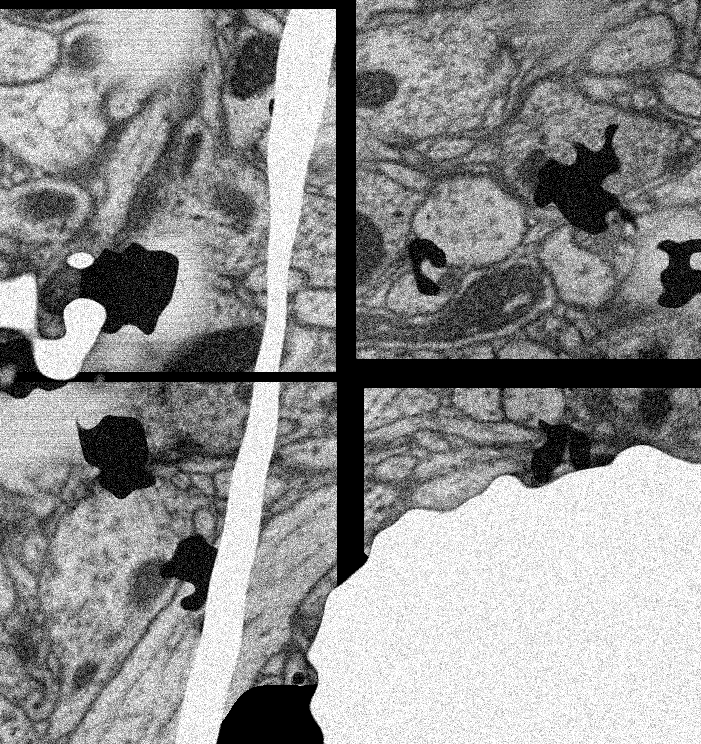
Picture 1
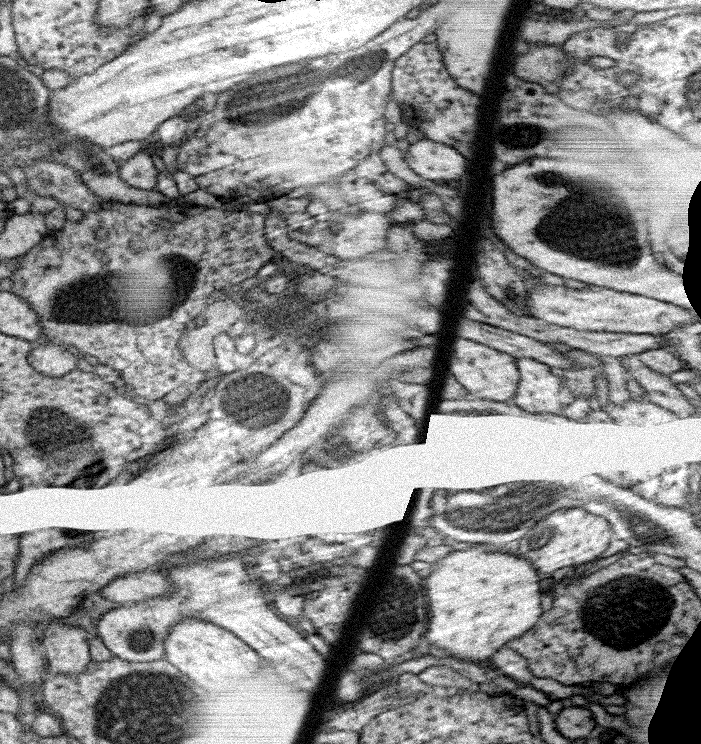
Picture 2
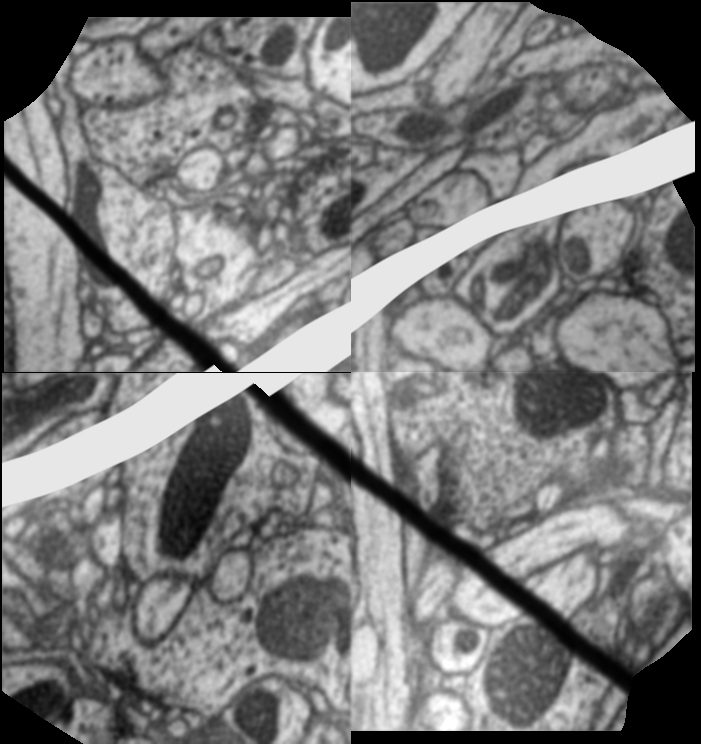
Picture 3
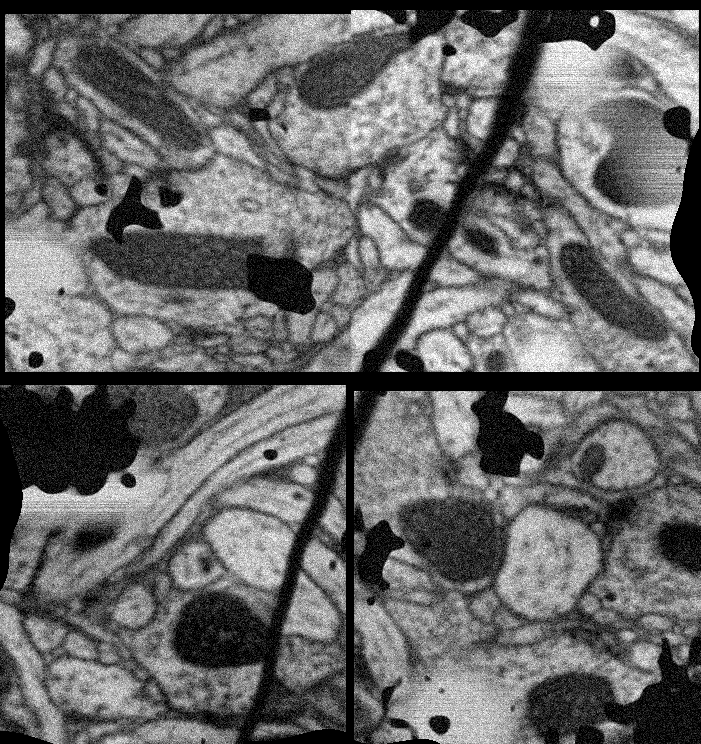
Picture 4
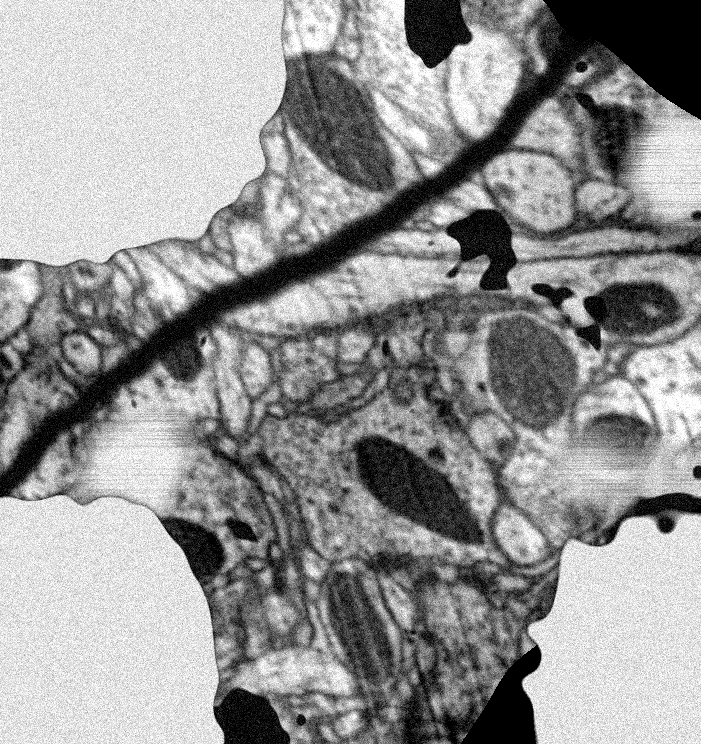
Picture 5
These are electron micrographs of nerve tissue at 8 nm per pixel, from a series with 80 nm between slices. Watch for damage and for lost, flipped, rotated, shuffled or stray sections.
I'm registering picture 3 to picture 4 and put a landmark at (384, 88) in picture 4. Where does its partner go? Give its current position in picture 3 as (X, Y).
(118, 238)

